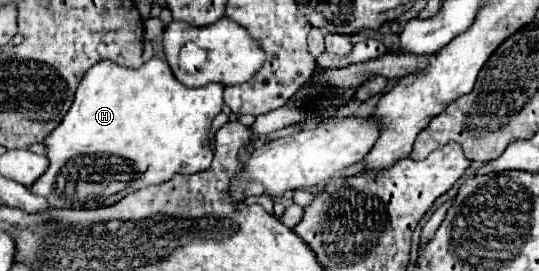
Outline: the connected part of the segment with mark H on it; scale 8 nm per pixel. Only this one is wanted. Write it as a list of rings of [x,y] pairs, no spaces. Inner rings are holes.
[[[152,58],[144,62],[138,70],[116,66],[110,60],[98,62],[84,74],[76,90],[74,104],[64,116],[64,120],[60,122],[60,126],[52,130],[52,134],[44,140],[50,166],[42,174],[42,178],[32,184],[30,190],[38,196],[44,196],[52,208],[80,208],[80,206],[96,208],[96,206],[116,204],[120,198],[132,194],[134,190],[140,190],[142,186],[162,184],[174,174],[194,174],[206,170],[212,162],[212,150],[210,146],[204,144],[204,140],[208,136],[212,120],[222,110],[224,104],[222,90],[224,86],[220,84],[206,84],[202,88],[192,88],[188,92],[188,88],[174,78],[168,62],[160,58]],[[106,156],[120,156],[132,162],[132,168],[126,168],[126,176],[124,176],[126,182],[120,176],[120,168],[108,168]],[[100,178],[116,182],[116,186],[124,190],[106,190],[108,186],[100,188],[98,184],[102,182]]]

